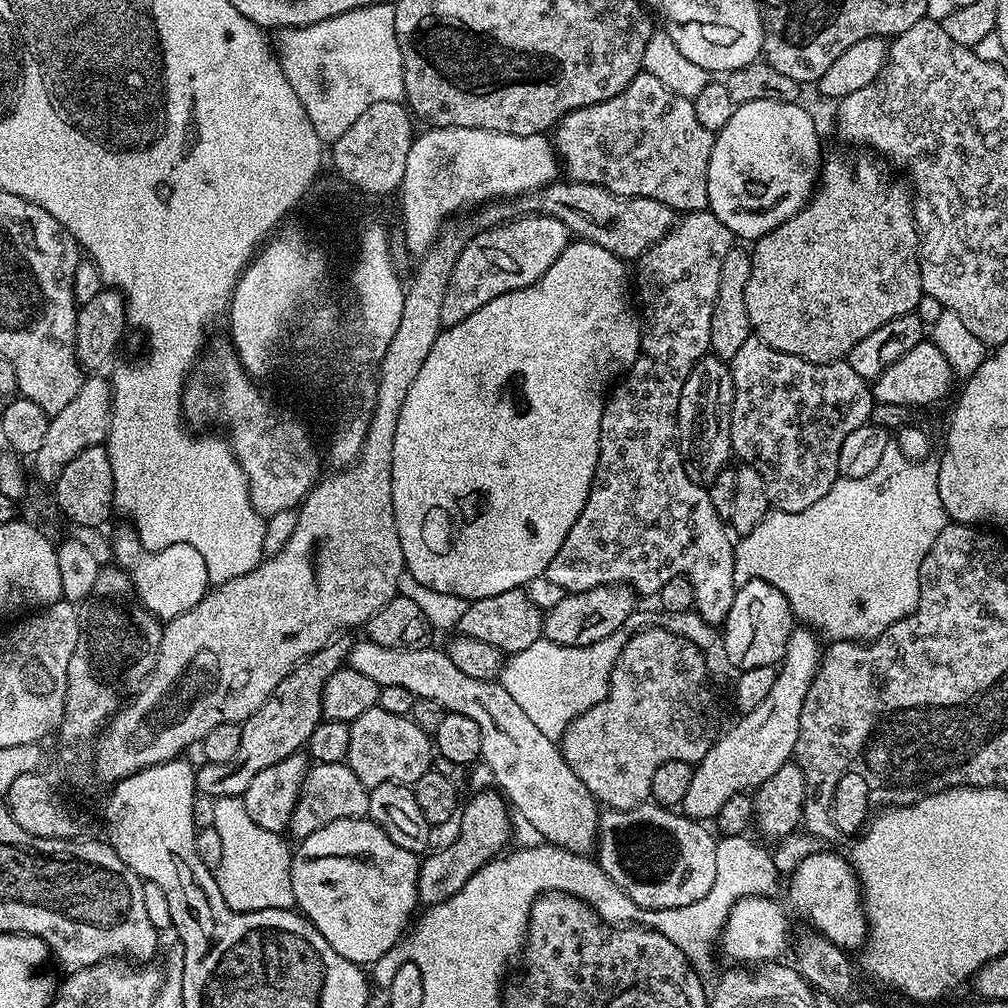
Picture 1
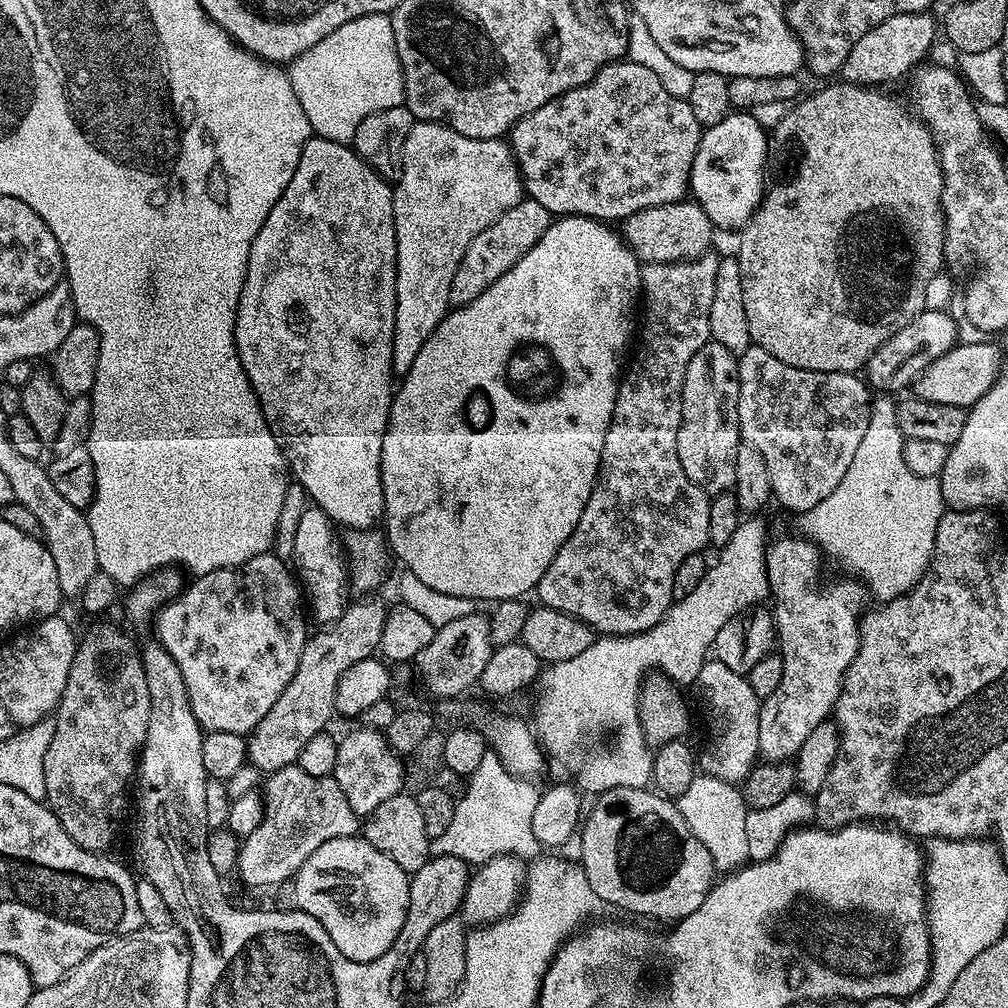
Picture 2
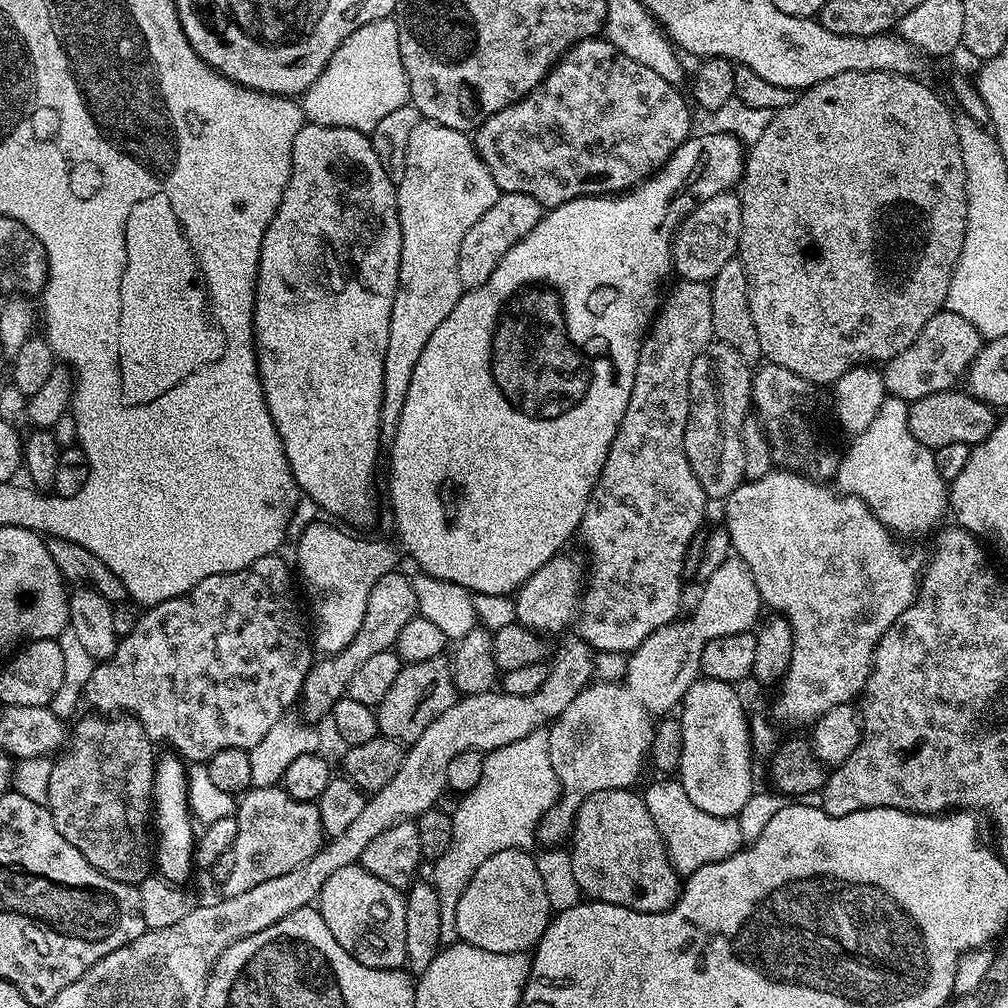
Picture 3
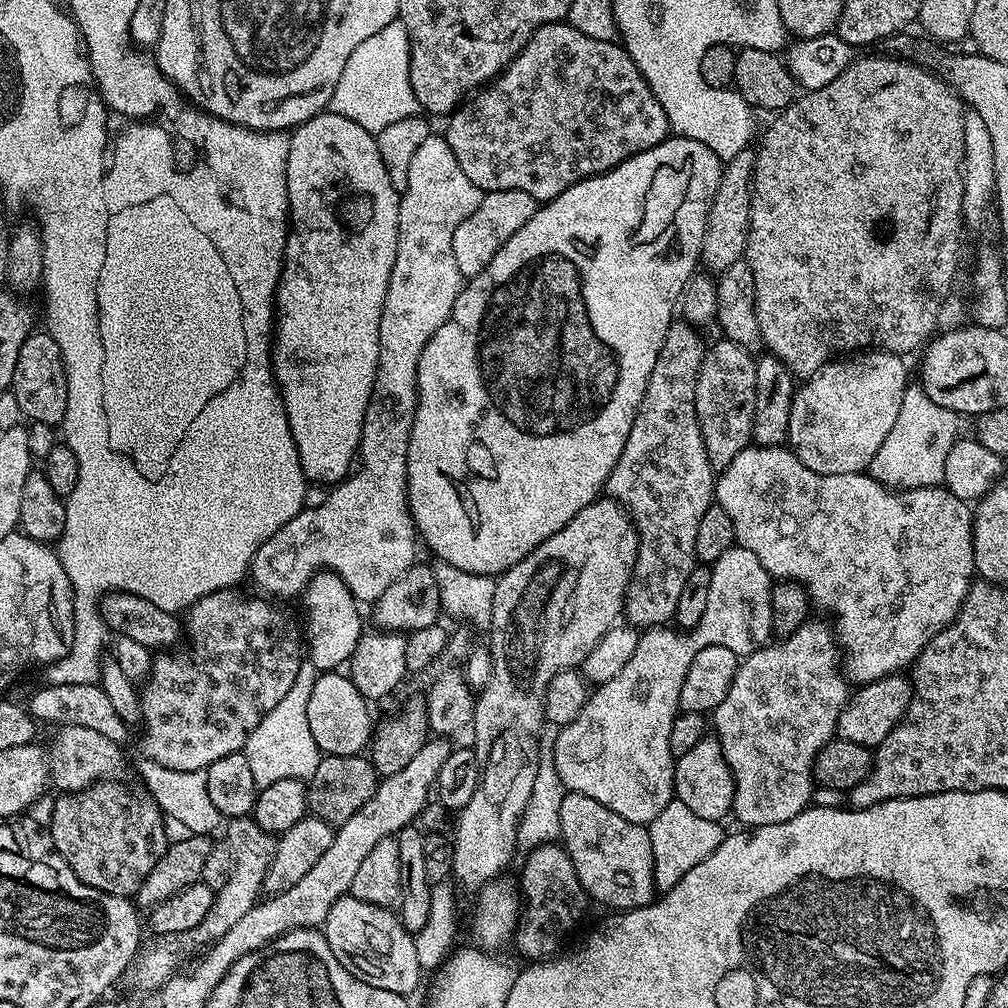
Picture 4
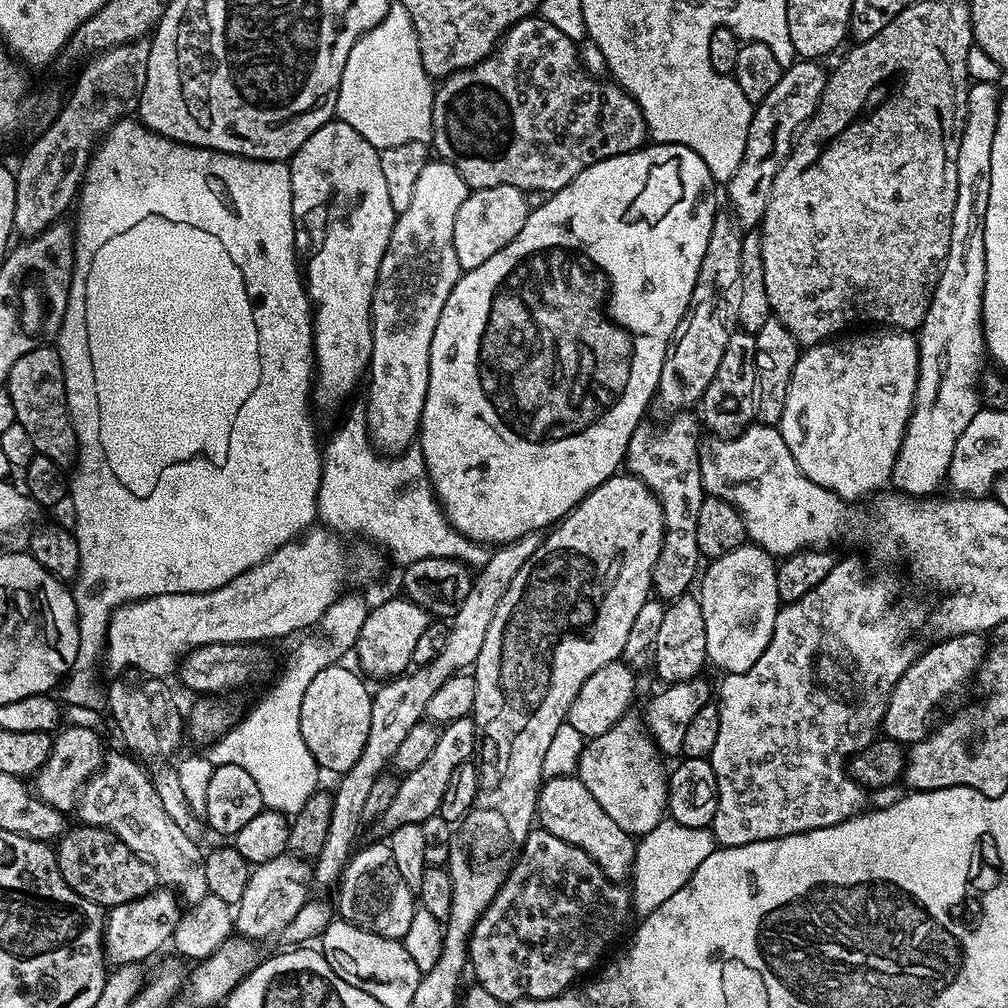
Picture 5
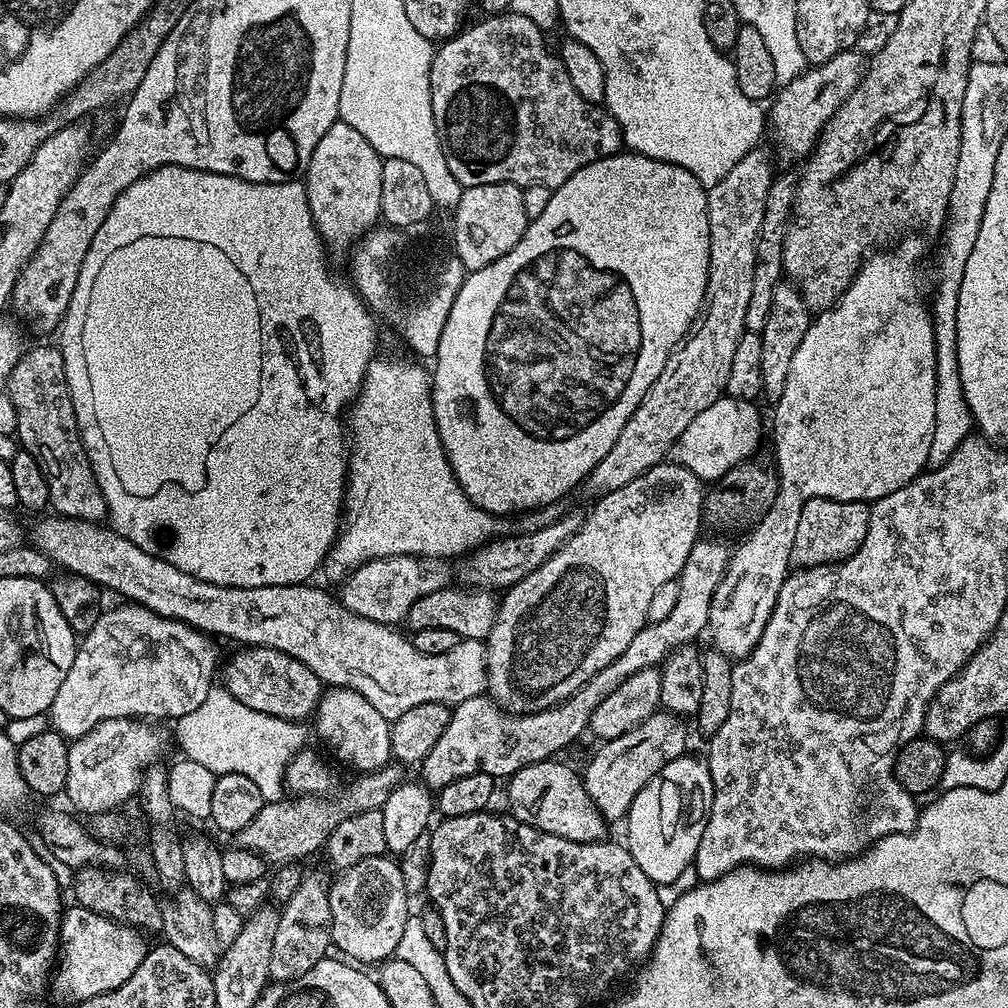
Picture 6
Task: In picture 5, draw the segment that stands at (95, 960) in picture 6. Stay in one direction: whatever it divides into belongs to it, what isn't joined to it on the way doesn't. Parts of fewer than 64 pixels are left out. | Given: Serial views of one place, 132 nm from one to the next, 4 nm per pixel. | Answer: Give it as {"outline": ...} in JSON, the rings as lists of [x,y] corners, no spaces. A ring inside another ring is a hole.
{"outline":[[[157,886],[153,892],[134,902],[122,902],[122,906],[107,909],[104,922],[105,957],[116,966],[148,961],[163,944],[171,941],[181,911],[181,901],[175,891],[167,886]]]}

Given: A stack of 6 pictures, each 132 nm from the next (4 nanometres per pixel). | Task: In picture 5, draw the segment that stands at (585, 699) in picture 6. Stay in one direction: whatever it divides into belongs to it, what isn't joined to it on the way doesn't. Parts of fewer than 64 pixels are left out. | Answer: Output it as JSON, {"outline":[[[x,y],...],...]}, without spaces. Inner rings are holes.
{"outline":[[[471,715],[451,720],[449,724],[443,725],[438,742],[434,750],[430,750],[426,762],[422,762],[418,770],[407,773],[400,780],[398,794],[394,794],[394,802],[390,802],[390,806],[386,806],[386,810],[380,816],[379,827],[384,827],[385,833],[390,834],[398,826],[420,825],[426,818],[437,815],[442,806],[442,793],[446,791],[446,785],[449,784],[455,767],[469,763],[477,748],[476,723],[472,721]]]}

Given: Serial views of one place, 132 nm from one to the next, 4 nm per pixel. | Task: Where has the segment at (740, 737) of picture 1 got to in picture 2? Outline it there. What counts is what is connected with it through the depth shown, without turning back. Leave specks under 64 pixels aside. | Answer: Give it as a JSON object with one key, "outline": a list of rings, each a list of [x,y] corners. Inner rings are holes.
{"outline":[[[796,536],[773,539],[766,549],[768,586],[771,599],[776,599],[774,619],[778,654],[782,658],[782,682],[778,690],[774,690],[774,694],[763,697],[760,705],[759,755],[768,762],[791,761],[802,742],[806,741],[820,723],[833,715],[846,670],[850,662],[854,662],[854,654],[858,654],[861,617],[858,612],[856,616],[856,607],[863,602],[864,596],[866,597],[865,589],[859,583],[820,584],[822,553],[811,539]]]}

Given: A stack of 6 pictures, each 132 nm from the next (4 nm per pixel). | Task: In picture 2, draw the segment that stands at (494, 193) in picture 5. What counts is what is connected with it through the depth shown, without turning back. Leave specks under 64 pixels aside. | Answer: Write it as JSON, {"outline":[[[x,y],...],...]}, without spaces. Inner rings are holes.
{"outline":[[[525,198],[518,202],[518,206],[506,210],[500,220],[486,226],[486,230],[482,230],[482,234],[478,234],[474,242],[470,242],[458,266],[458,274],[454,274],[454,282],[450,282],[449,305],[459,306],[474,302],[474,298],[478,298],[478,294],[482,294],[486,286],[498,282],[498,278],[509,272],[514,262],[518,262],[518,258],[522,258],[522,254],[526,254],[526,250],[530,250],[530,246],[534,246],[538,238],[542,238],[553,219],[546,206]]]}

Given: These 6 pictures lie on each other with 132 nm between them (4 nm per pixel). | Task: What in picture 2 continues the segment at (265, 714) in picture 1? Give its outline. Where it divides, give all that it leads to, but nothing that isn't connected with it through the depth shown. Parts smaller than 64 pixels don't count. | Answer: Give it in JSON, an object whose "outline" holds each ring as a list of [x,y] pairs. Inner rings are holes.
{"outline":[[[360,598],[357,604],[349,603],[344,611],[340,613],[337,620],[331,624],[321,627],[321,632],[313,631],[308,637],[306,646],[302,650],[302,658],[298,661],[298,670],[294,670],[294,678],[290,678],[290,686],[282,690],[278,702],[274,702],[274,707],[258,722],[258,726],[247,737],[248,758],[251,767],[259,768],[261,773],[271,774],[283,767],[296,763],[298,754],[302,754],[302,746],[314,738],[314,734],[325,731],[329,727],[332,716],[336,712],[334,694],[338,690],[338,678],[350,670],[350,666],[362,662],[366,658],[376,656],[380,643],[382,642],[382,628],[386,626],[388,608],[376,598]]]}

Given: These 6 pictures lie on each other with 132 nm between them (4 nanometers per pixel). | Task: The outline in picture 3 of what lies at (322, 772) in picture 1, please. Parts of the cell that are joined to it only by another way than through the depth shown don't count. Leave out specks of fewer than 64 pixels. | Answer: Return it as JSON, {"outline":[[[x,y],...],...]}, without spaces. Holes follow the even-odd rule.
{"outline":[[[282,786],[250,788],[239,799],[234,812],[238,822],[238,835],[232,847],[233,869],[220,886],[223,897],[234,897],[266,882],[278,878],[295,866],[300,866],[323,847],[326,833],[322,826],[317,803],[295,800]]]}

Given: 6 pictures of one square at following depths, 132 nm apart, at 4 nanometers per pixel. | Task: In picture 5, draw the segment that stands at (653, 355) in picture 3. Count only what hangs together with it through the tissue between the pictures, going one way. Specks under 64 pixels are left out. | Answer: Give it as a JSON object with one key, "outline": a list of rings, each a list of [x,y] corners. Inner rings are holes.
{"outline":[[[691,411],[677,412],[665,424],[648,424],[642,422],[634,430],[634,434],[628,443],[626,468],[631,475],[637,476],[647,488],[658,498],[662,506],[662,518],[664,519],[664,541],[662,550],[658,554],[658,562],[654,564],[652,575],[652,591],[659,599],[665,602],[677,600],[685,595],[696,576],[696,567],[702,563],[702,557],[698,550],[698,510],[702,510],[702,502],[705,498],[704,483],[700,473],[700,443],[702,440],[702,424],[699,419],[692,417]]]}

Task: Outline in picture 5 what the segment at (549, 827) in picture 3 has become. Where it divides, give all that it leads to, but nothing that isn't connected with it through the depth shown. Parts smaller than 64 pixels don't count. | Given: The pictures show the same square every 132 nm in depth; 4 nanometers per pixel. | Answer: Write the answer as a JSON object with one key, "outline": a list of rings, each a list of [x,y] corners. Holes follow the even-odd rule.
{"outline":[[[746,542],[738,550],[730,550],[722,558],[711,561],[707,565],[708,576],[712,581],[708,584],[709,600],[706,600],[706,634],[713,641],[728,640],[728,668],[732,670],[743,670],[754,666],[758,658],[766,650],[766,646],[772,637],[774,622],[780,613],[782,601],[778,594],[778,578],[776,577],[777,561],[764,548],[751,542]],[[632,719],[619,720],[610,730],[606,730],[606,734],[591,737],[585,743],[578,775],[586,790],[594,794],[598,806],[602,806],[602,810],[629,836],[641,838],[665,817],[669,773],[666,768],[664,772],[663,759],[652,760],[654,745],[645,725],[639,719]],[[596,764],[600,764],[601,770],[608,773],[599,776]]]}

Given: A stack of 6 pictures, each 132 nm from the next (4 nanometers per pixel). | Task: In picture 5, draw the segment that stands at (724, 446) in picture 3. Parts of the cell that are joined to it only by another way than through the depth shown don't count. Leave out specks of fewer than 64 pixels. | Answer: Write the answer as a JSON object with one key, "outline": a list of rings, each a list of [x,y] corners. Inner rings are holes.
{"outline":[[[737,330],[726,342],[726,350],[722,354],[722,362],[718,362],[718,374],[706,386],[704,396],[700,399],[699,411],[704,411],[702,424],[708,428],[713,437],[727,438],[743,432],[749,424],[756,420],[756,337],[753,333]]]}

